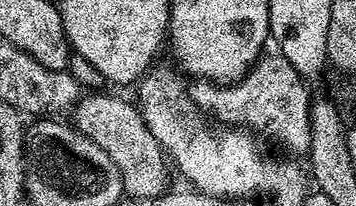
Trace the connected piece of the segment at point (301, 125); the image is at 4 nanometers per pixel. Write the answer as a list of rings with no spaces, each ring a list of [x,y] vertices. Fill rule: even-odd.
[[[276,52],[269,53],[258,58],[257,61],[254,62],[253,67],[249,69],[240,80],[232,84],[222,85],[220,89],[218,89],[221,91],[217,94],[217,110],[221,114],[226,114],[226,116],[233,121],[230,123],[236,124],[238,127],[260,136],[262,139],[265,137],[270,138],[273,142],[278,142],[278,144],[289,153],[286,155],[308,155],[309,145],[311,144],[311,120],[309,119],[311,93],[309,94],[308,88],[305,87],[308,86],[306,79],[301,78],[299,72],[295,72],[295,68],[291,68],[289,61],[281,54]]]

